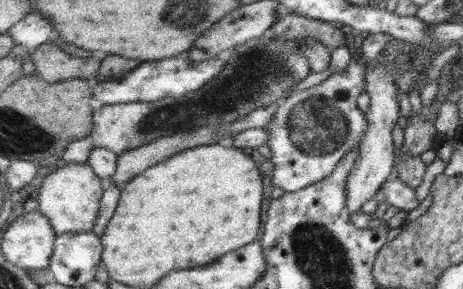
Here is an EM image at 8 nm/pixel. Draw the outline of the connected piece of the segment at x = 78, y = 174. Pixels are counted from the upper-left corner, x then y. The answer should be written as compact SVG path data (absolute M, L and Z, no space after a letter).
M88 162L85 164L67 163L59 169L54 168L49 172L49 176L43 178L41 184L36 209L49 217L58 235L92 232L99 216L102 198L104 197L105 180L94 173L93 167Z

